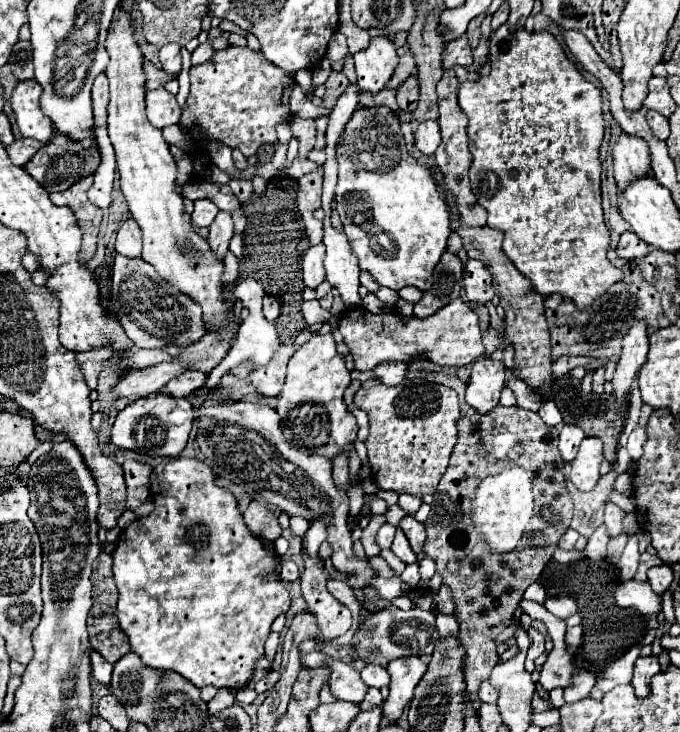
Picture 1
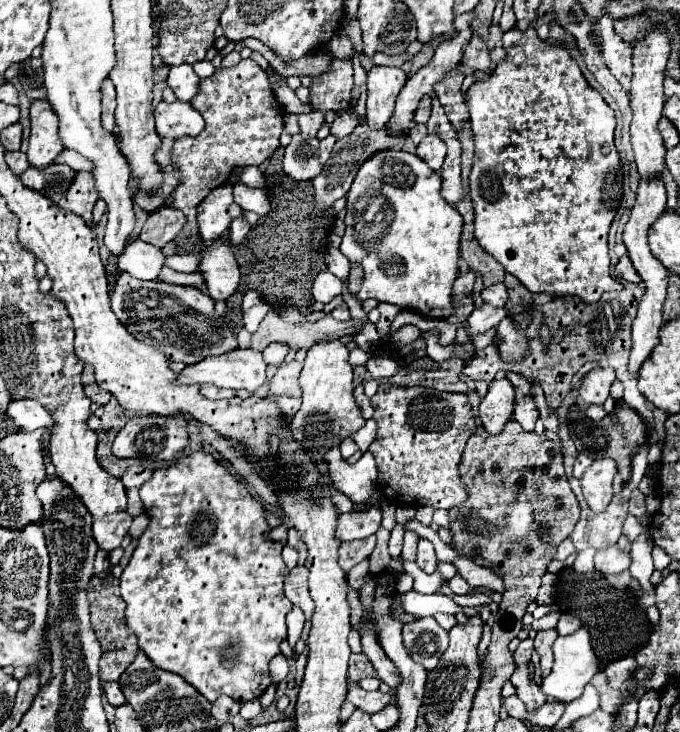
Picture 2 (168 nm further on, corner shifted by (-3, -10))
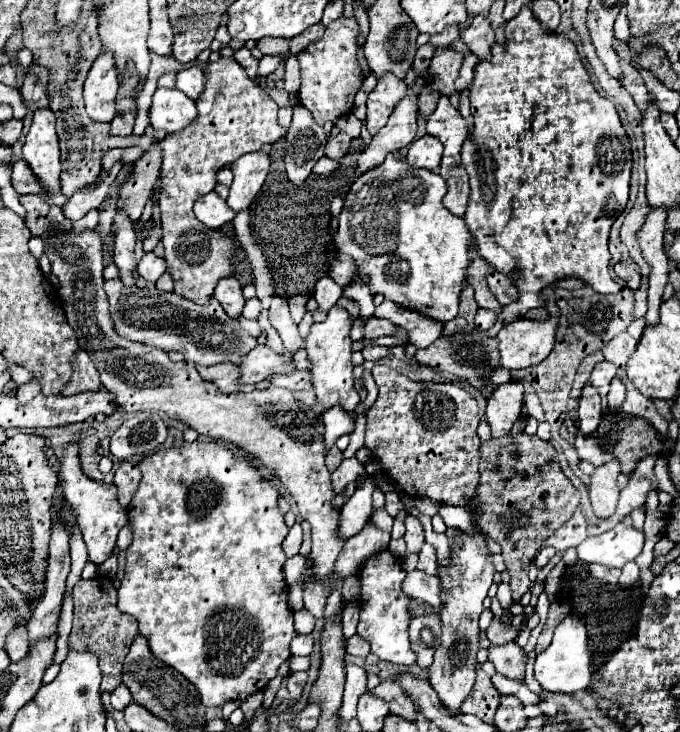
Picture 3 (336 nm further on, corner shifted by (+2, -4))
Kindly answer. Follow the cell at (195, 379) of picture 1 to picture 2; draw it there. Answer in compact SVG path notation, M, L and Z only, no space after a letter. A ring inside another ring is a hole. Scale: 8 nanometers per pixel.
M205 384L205 386L201 386L201 390L203 390L203 396L207 396L207 398L211 398L211 400L219 400L219 398L233 398L233 396L237 394L235 390L221 390L221 388L213 386L213 384Z

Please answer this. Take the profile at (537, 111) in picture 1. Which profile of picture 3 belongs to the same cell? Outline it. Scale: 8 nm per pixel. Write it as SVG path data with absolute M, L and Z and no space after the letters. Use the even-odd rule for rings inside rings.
M524 6L520 10L520 14L516 18L512 18L510 22L506 22L506 42L504 44L494 44L492 46L492 58L490 60L482 60L476 64L474 68L474 80L468 86L470 92L470 104L472 104L472 116L474 116L474 128L470 132L470 136L466 138L464 146L462 146L462 164L470 176L470 202L468 202L468 212L464 216L466 226L470 230L470 234L474 236L478 254L490 262L494 268L498 268L500 272L512 272L518 270L520 278L518 278L519 298L516 302L504 306L499 314L497 322L493 325L488 334L496 336L500 332L502 326L506 326L519 318L525 316L527 311L545 306L545 300L538 292L542 292L546 286L550 286L556 280L562 278L580 278L586 284L590 284L596 292L600 294L614 294L620 292L620 286L610 278L608 266L610 266L610 252L608 252L608 236L610 236L610 228L614 224L614 220L620 216L620 212L626 208L628 202L628 194L630 194L630 172L632 172L632 150L630 150L630 142L626 136L626 130L622 128L620 116L616 106L608 100L602 98L596 88L590 82L590 76L582 64L582 58L574 46L572 40L568 40L566 36L560 36L556 32L548 32L542 28L542 24L538 22L538 18L532 14L532 10L528 6Z

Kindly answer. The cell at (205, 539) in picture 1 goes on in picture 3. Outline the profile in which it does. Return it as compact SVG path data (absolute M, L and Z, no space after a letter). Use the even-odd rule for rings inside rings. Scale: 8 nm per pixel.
M184 442L178 448L158 448L154 454L140 460L140 472L140 486L128 504L132 544L126 550L126 574L118 588L118 608L138 620L140 634L148 638L152 654L168 666L174 666L186 680L196 686L204 706L222 706L228 700L242 702L246 696L264 690L266 684L278 674L280 664L290 658L290 642L296 636L292 610L288 608L288 584L282 572L286 562L282 542L288 534L288 526L284 524L284 514L278 510L278 486L270 484L270 480L262 476L246 456L232 452L218 442Z

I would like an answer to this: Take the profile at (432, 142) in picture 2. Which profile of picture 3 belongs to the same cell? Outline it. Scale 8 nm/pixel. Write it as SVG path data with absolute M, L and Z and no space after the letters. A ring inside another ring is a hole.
M422 136L414 140L408 148L406 160L414 168L424 168L424 170L438 170L438 164L442 160L442 142L438 142L434 136Z

